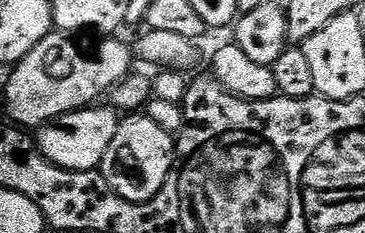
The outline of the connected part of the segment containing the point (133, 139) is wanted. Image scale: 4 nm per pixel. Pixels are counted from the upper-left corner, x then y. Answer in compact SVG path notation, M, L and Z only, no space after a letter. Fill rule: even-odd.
M145 114L124 115L117 126L117 134L113 134L113 142L109 142L109 150L105 150L101 165L105 182L109 182L121 198L134 204L152 200L161 186L165 186L165 178L169 178L171 167L175 165L175 142L172 133L161 130L161 126Z

